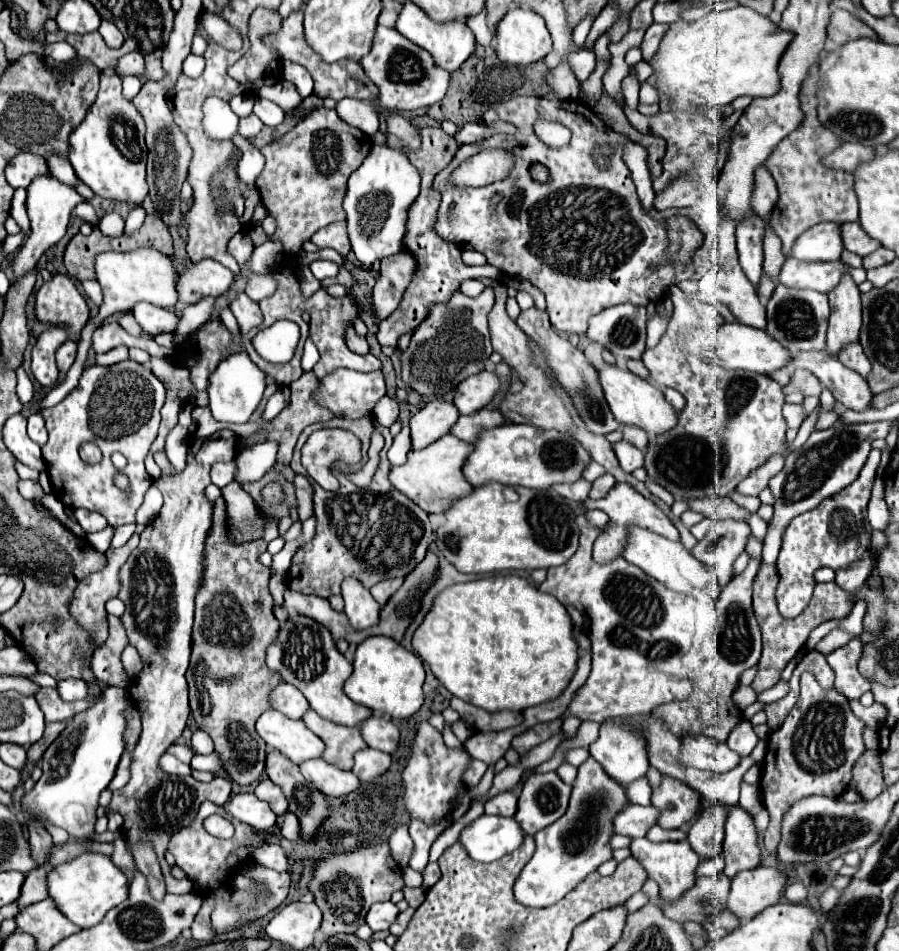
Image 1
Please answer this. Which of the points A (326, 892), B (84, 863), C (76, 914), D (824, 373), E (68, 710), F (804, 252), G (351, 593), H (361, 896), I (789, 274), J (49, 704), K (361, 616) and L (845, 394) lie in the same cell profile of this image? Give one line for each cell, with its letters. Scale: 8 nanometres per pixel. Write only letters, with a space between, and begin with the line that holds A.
A H
B C
D L
E J
F
G K
I

